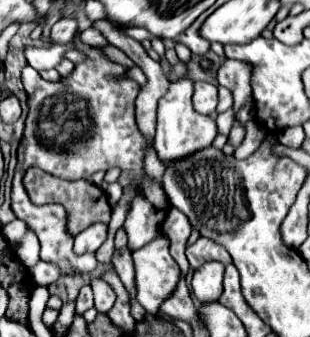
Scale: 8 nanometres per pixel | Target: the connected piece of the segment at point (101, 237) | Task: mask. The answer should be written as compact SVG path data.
M96 223L74 237L74 253L98 251L108 237L108 223Z

